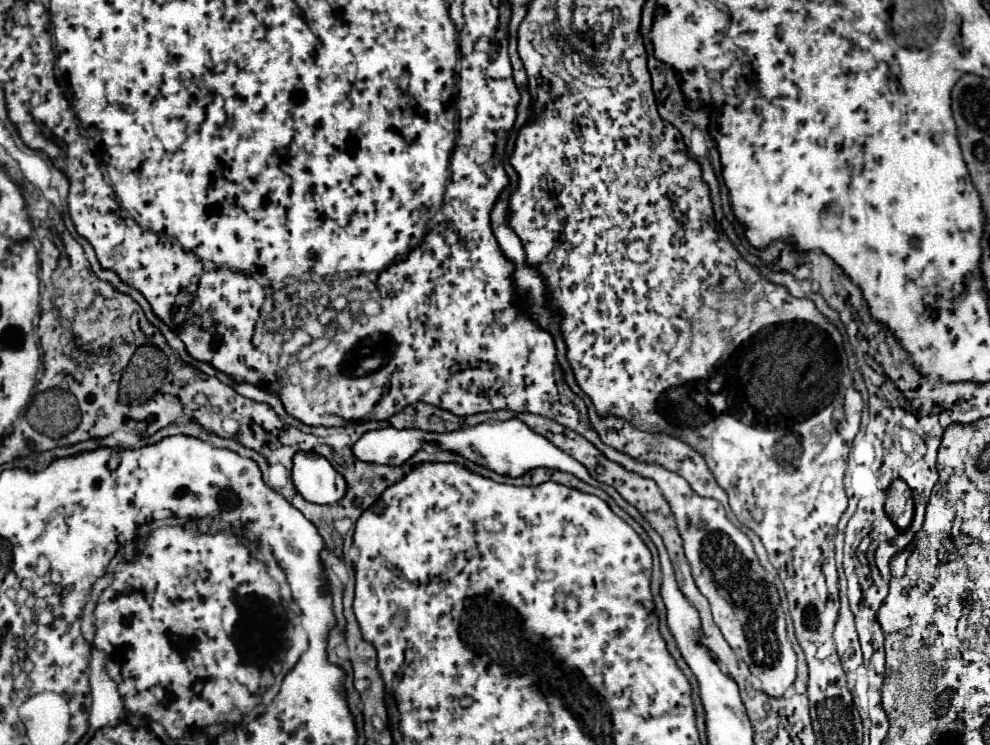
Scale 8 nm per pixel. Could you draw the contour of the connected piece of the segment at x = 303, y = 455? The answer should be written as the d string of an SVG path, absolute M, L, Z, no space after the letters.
M299 452L293 458L293 484L313 504L337 504L347 492L345 478L315 452Z

